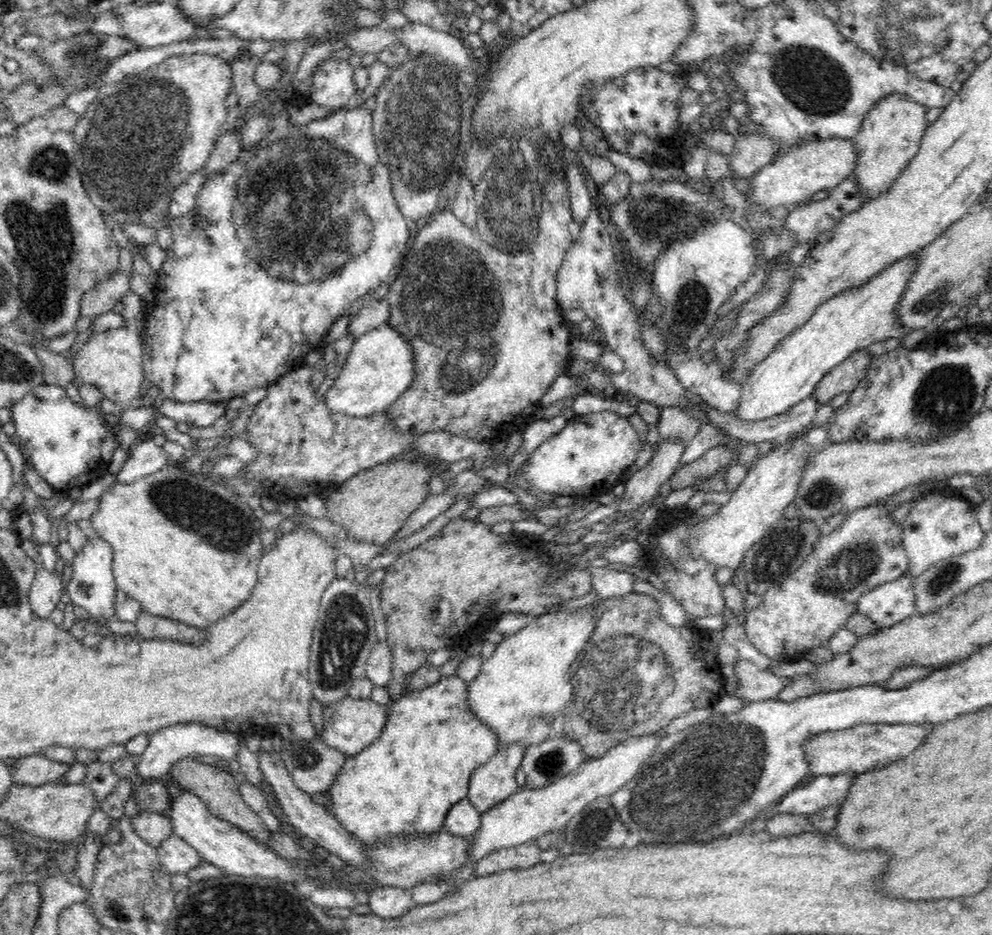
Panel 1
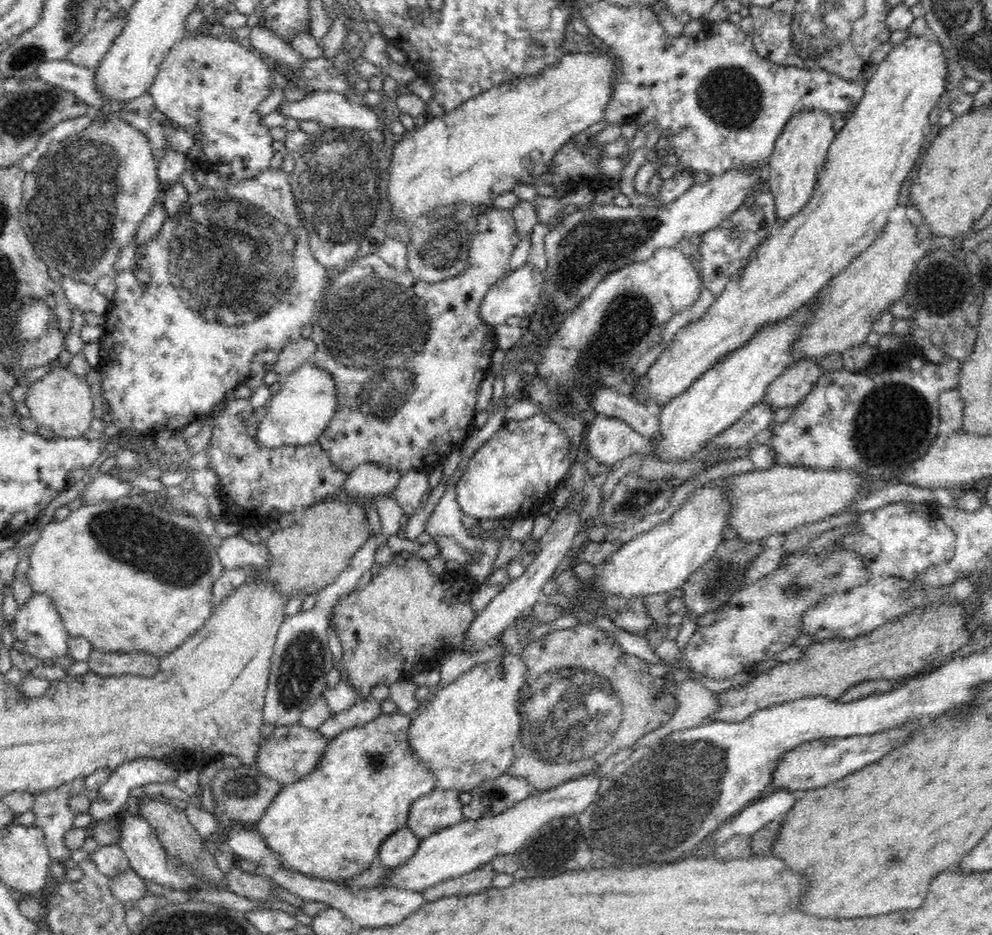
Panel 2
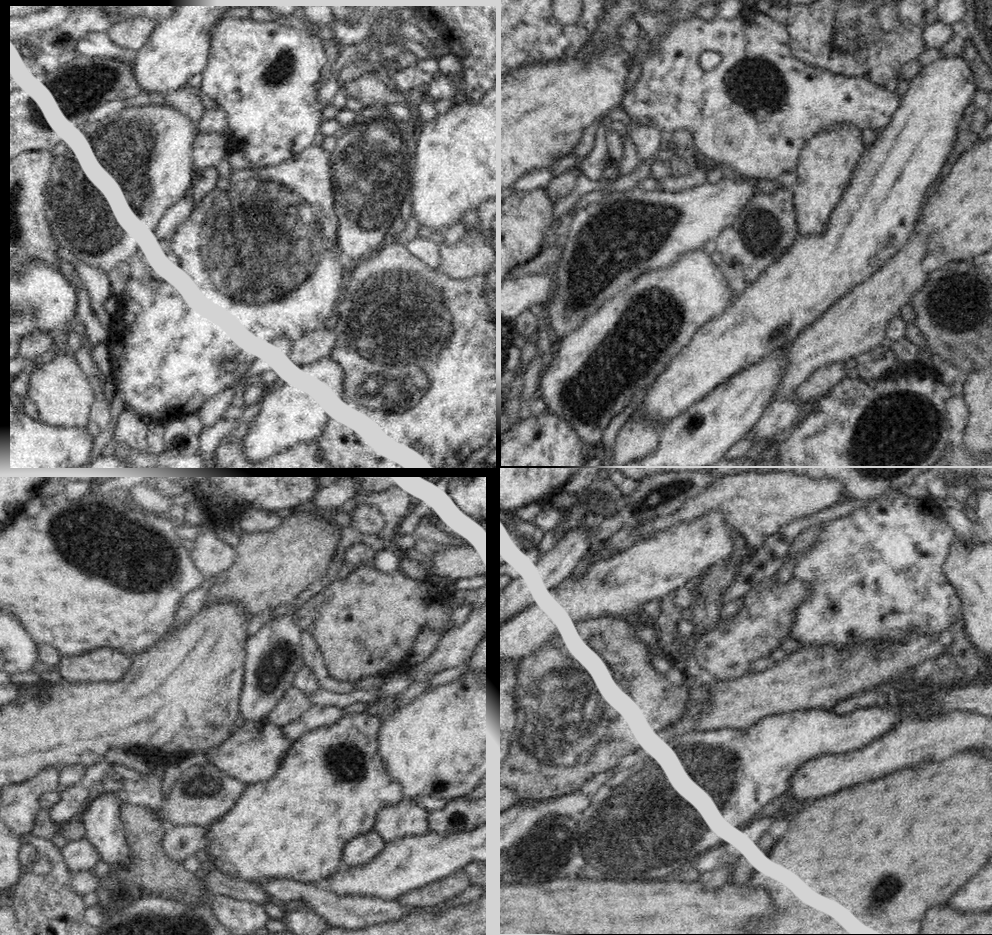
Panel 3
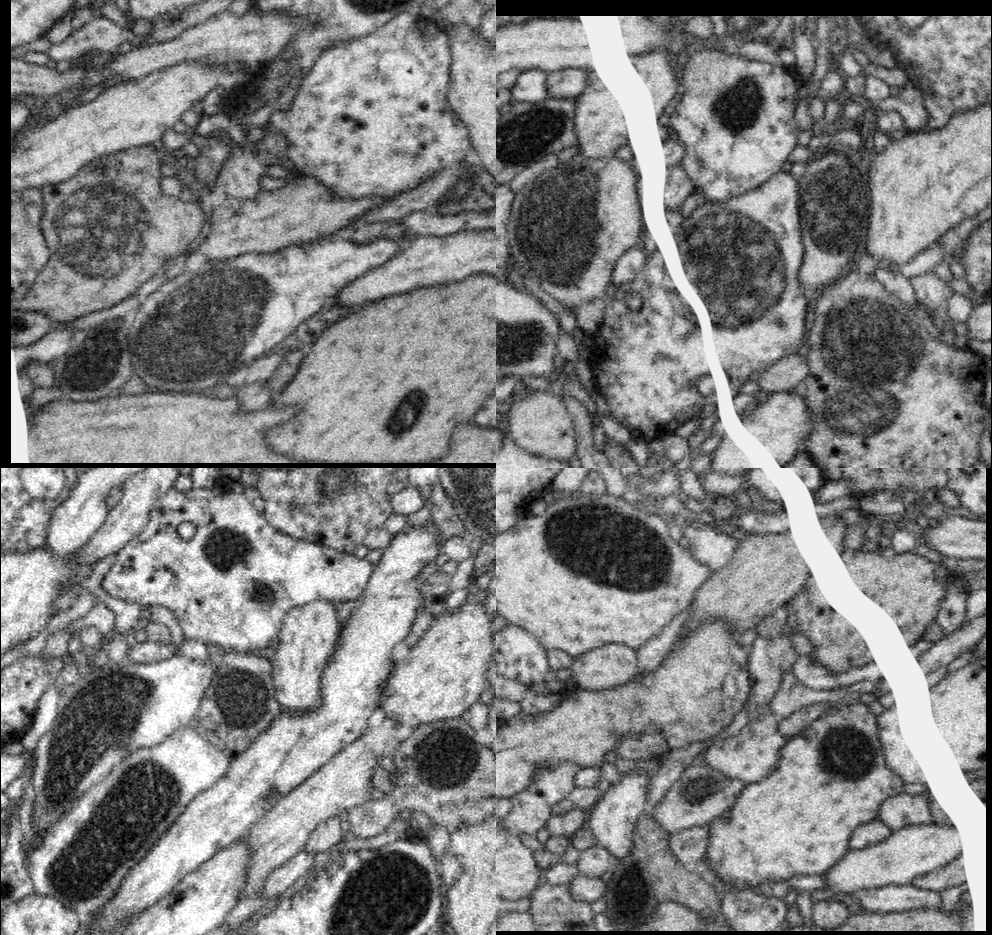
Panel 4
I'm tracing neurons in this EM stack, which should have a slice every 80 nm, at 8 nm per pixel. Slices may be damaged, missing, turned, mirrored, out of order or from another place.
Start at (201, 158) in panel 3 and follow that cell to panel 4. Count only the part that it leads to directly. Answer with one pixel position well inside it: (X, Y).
(674, 185)

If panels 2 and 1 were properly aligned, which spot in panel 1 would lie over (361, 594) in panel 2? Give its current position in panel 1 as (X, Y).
(401, 559)

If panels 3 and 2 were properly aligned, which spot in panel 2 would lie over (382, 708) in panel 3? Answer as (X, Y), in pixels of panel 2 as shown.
(401, 708)

